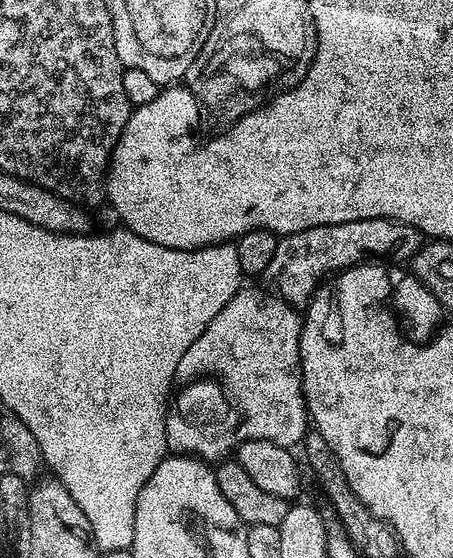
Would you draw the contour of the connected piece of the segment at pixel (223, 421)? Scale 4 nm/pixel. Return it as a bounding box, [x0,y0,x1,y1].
[166,289,310,460]

